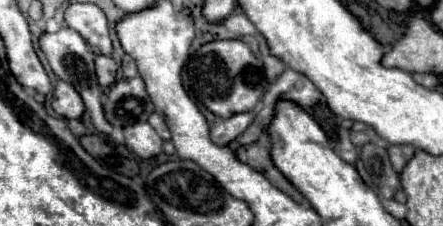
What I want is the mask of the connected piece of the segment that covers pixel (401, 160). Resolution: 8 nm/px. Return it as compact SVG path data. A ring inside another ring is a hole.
M390 145L388 147L388 155L390 155L390 161L392 161L392 167L396 171L402 171L402 167L408 163L408 159L414 155L414 147L410 145Z

